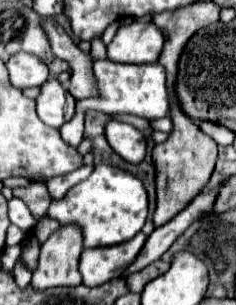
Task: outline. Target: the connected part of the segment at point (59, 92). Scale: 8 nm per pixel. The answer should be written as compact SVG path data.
M50 78L40 88L40 96L36 98L36 110L44 124L52 128L60 128L66 122L66 90L56 78Z

